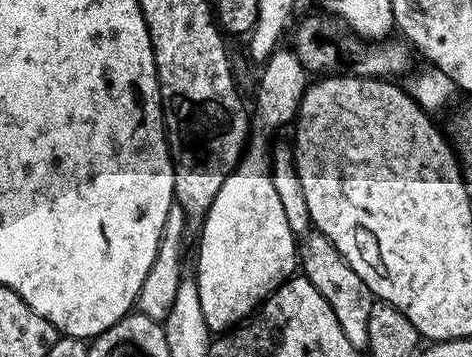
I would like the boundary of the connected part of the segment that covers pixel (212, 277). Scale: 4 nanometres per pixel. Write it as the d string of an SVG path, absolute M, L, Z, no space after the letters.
M277 49L273 51L272 56L261 66L264 68L261 69L260 80L256 83L256 104L251 104L250 107L250 134L248 136L248 145L244 148L244 154L241 155L240 162L232 168L232 172L222 181L222 189L218 189L218 197L214 197L214 201L208 210L208 216L204 218L204 225L198 232L198 238L200 238L200 252L196 255L196 263L194 262L198 299L201 301L202 316L205 318L205 323L212 333L231 331L233 327L245 322L268 296L276 292L287 279L293 278L295 271L292 270L297 270L298 267L298 237L290 229L290 221L286 221L286 212L282 209L282 200L278 198L278 192L274 189L274 181L272 180L272 149L274 146L272 134L274 134L279 127L286 126L288 122L289 126L289 124L299 116L300 102L304 96L304 91L308 88L310 75L298 61L295 50L284 50L285 49Z

